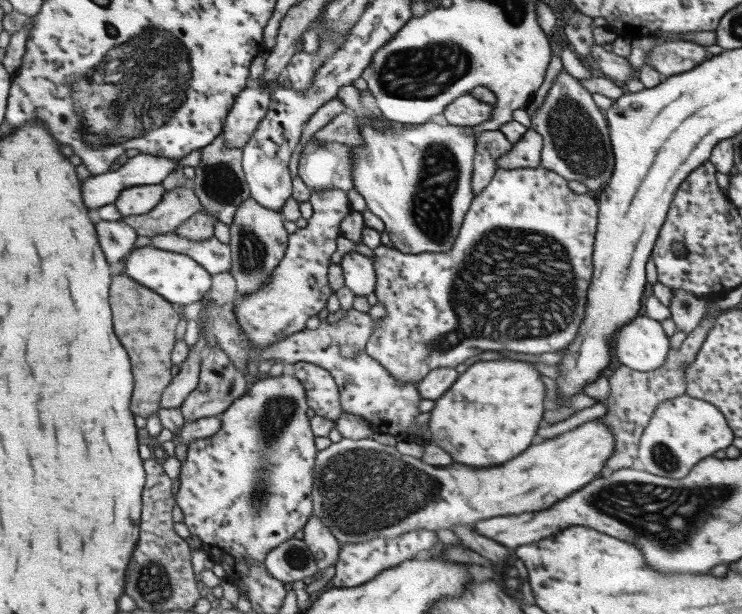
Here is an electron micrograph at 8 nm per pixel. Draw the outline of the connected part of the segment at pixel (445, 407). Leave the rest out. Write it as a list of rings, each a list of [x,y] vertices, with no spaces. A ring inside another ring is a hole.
[[[511,360],[477,362],[461,371],[461,378],[430,411],[428,428],[435,445],[447,450],[453,462],[467,466],[497,466],[523,454],[544,424],[545,394],[541,372],[535,364]]]

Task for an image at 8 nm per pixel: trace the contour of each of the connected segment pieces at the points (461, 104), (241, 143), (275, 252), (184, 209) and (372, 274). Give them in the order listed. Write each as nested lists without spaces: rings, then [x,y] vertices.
[[[468,93],[459,96],[455,102],[449,104],[444,111],[444,116],[450,124],[465,127],[477,126],[493,118],[493,107]]]
[[[266,87],[247,88],[237,97],[227,119],[225,119],[225,140],[229,148],[245,148],[257,132],[261,121],[271,108],[272,95]]]
[[[249,196],[239,206],[235,220],[230,227],[232,230],[230,245],[233,252],[233,265],[229,271],[238,281],[238,294],[241,297],[247,297],[260,292],[265,285],[269,285],[273,273],[286,255],[290,234],[283,226],[281,214],[271,208],[265,208],[253,196]]]
[[[184,186],[167,190],[164,199],[148,213],[122,217],[139,236],[156,237],[177,230],[177,227],[193,218],[205,208],[195,190]]]
[[[348,252],[341,260],[345,285],[354,297],[367,297],[376,293],[377,273],[371,258],[357,252]]]

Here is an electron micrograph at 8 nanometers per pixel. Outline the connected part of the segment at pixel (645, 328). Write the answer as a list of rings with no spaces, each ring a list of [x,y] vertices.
[[[637,316],[615,334],[613,350],[616,350],[615,358],[622,366],[649,372],[665,363],[670,347],[659,323]]]

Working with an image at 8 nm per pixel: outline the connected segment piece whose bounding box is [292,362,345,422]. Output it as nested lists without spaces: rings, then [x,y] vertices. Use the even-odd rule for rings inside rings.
[[[309,362],[295,363],[293,372],[305,385],[308,392],[308,405],[316,415],[337,421],[344,410],[341,404],[340,385],[329,369]]]

